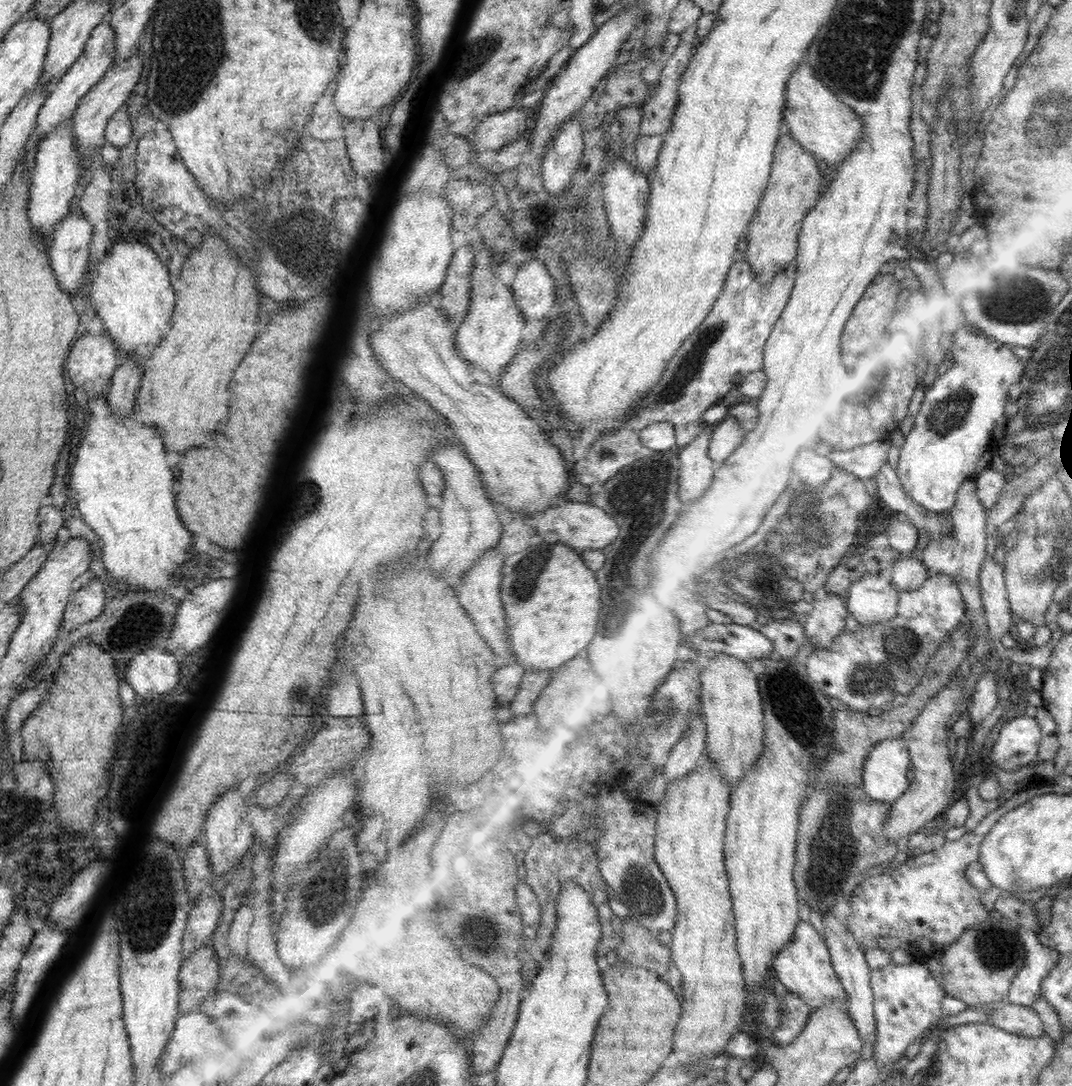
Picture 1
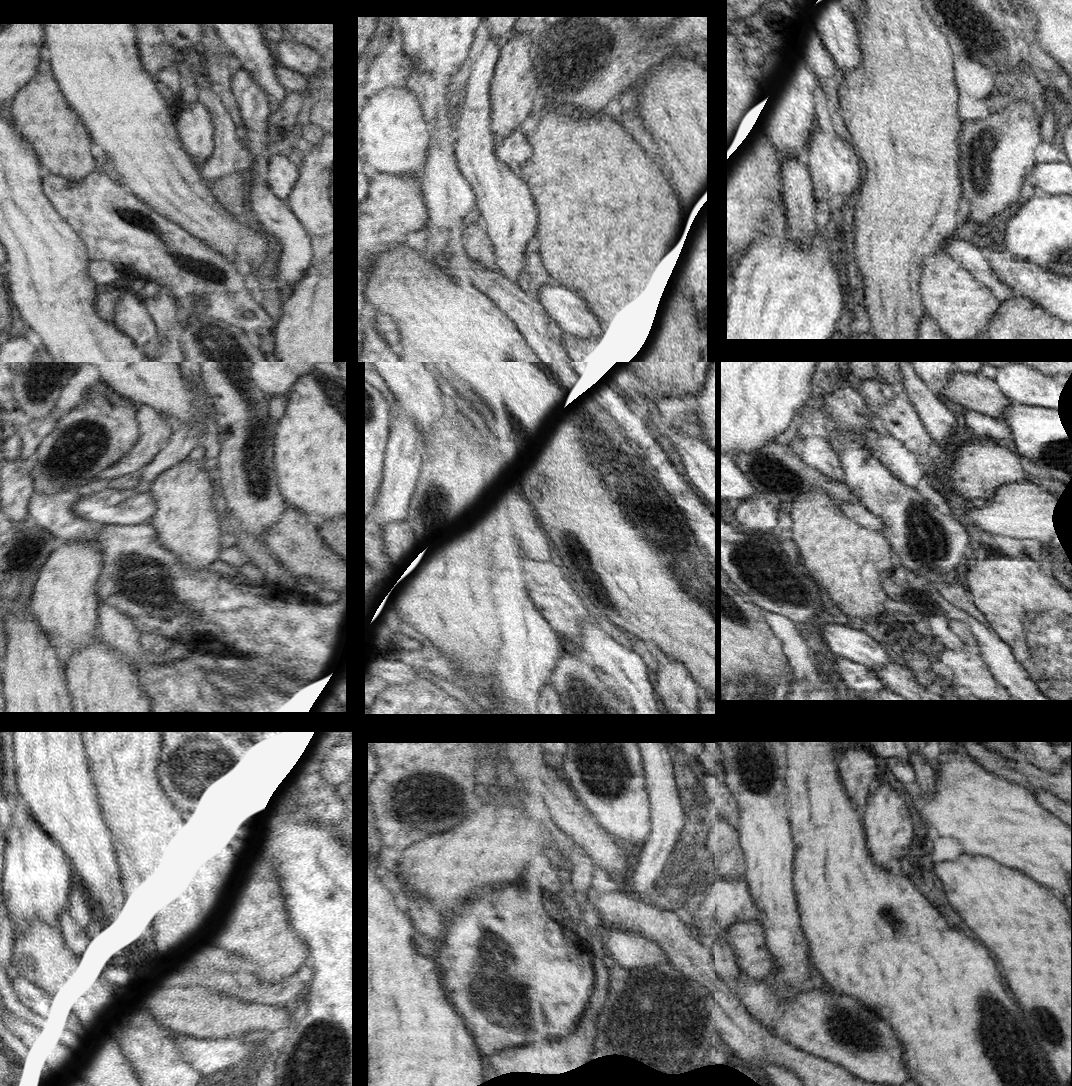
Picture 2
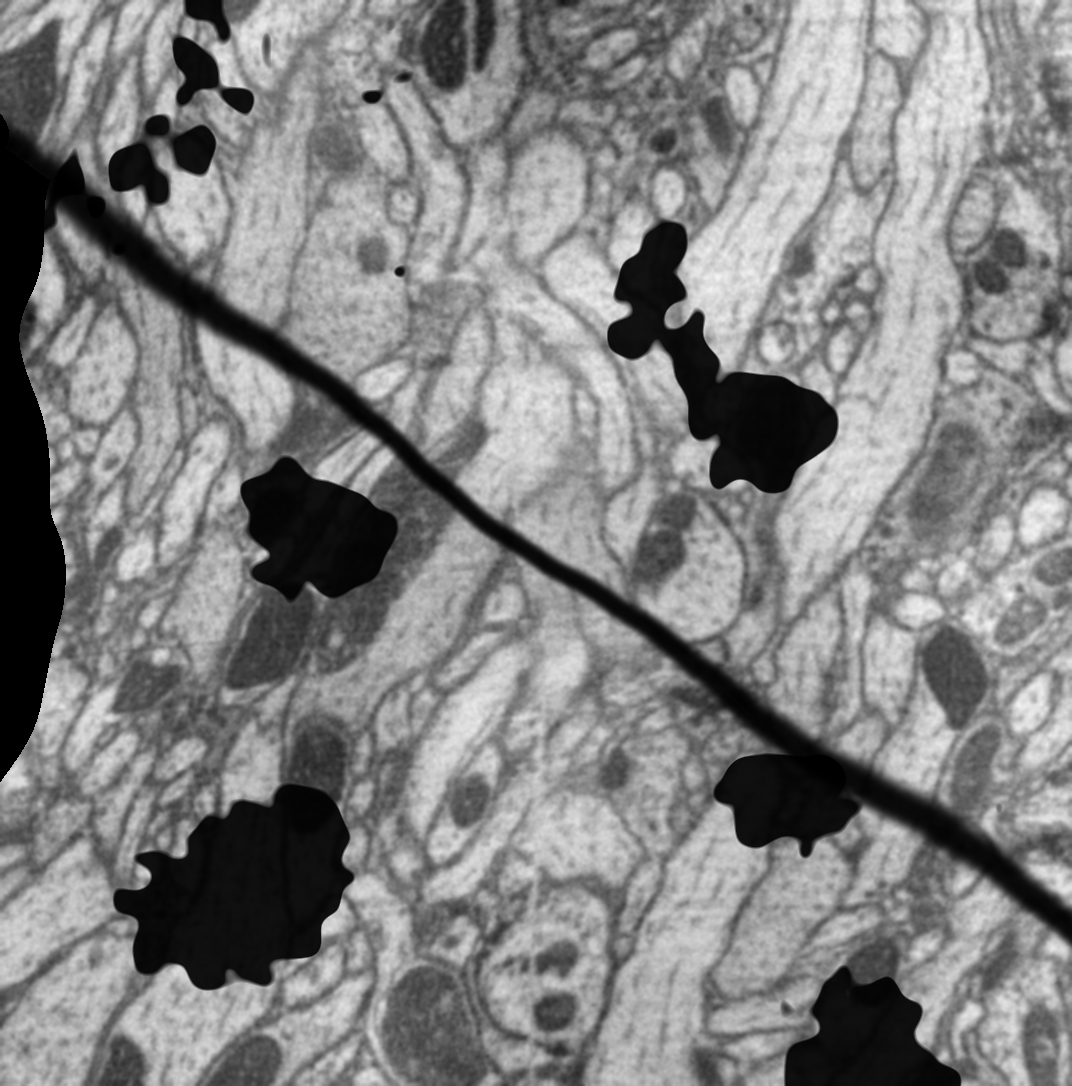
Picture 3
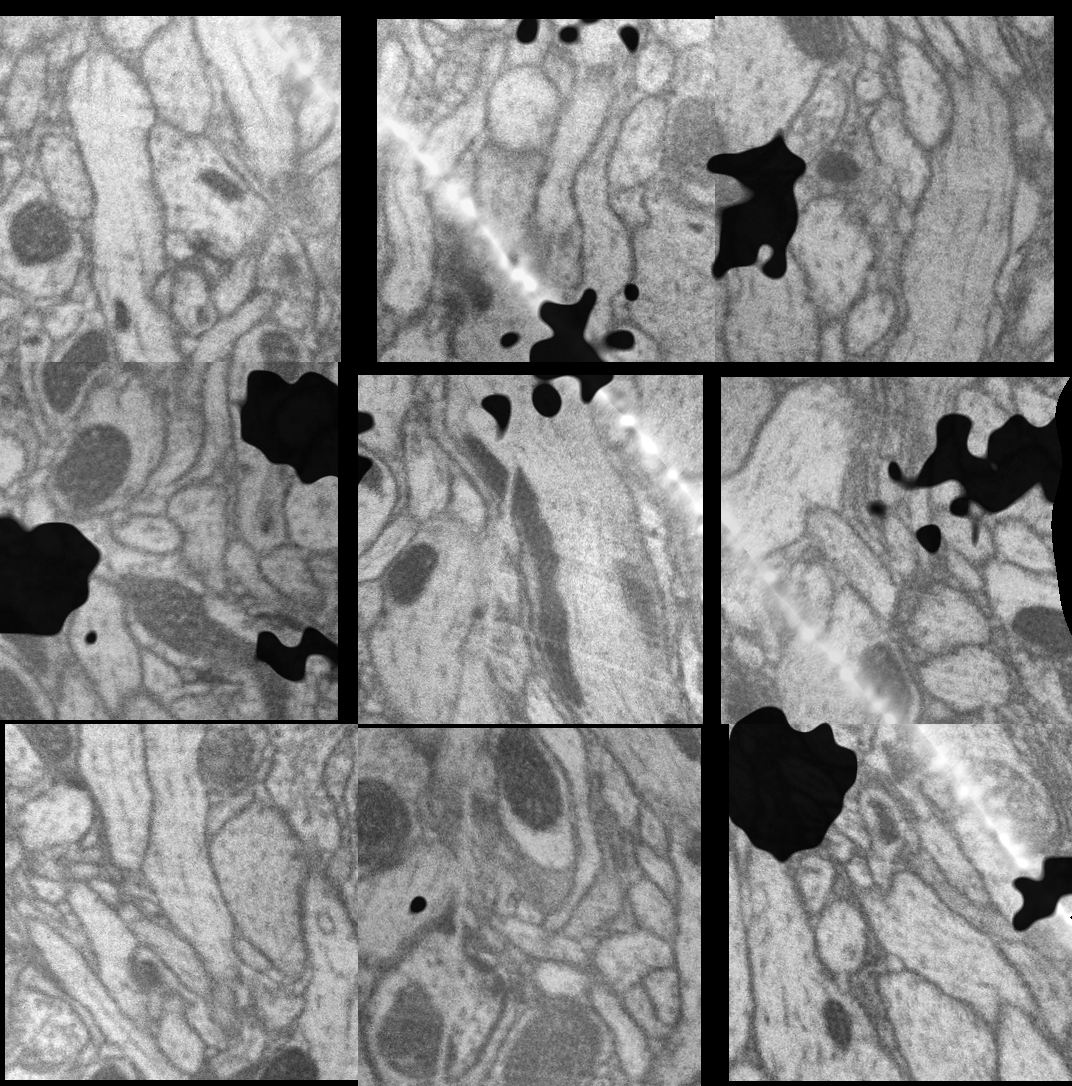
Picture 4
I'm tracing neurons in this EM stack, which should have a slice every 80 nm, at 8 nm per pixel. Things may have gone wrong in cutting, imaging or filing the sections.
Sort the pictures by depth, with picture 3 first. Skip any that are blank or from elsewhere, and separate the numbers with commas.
3, 1, 2, 4

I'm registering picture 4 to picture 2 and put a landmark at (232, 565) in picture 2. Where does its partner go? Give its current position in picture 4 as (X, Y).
(242, 599)

